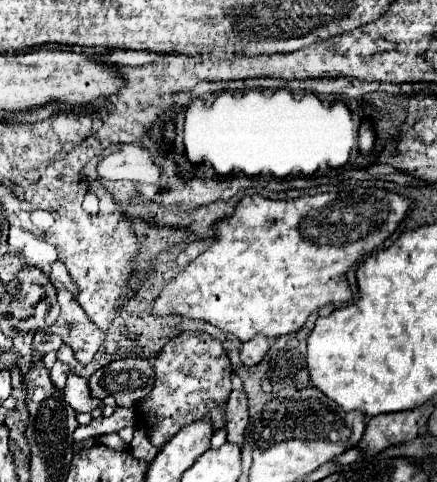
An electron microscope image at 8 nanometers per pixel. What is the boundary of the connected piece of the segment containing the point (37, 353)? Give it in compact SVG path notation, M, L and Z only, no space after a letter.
M36 332L32 340L32 360L42 360L48 352L56 352L62 340L48 332Z

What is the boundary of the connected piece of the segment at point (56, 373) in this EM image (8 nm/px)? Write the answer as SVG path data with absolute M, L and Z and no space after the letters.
M56 362L54 368L50 370L50 378L56 388L64 388L68 374L70 374L70 368L68 368L68 364L62 364L62 362Z

